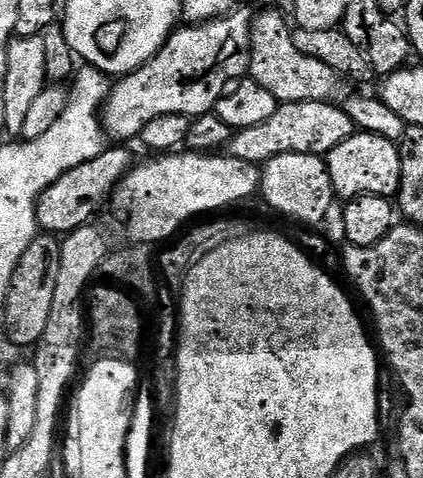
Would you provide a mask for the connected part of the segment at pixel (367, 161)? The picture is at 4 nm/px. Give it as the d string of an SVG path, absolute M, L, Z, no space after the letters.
M354 132L352 137L339 143L339 147L327 154L327 164L333 191L338 198L352 199L367 195L392 198L399 187L401 150L394 142L380 137L378 133Z

